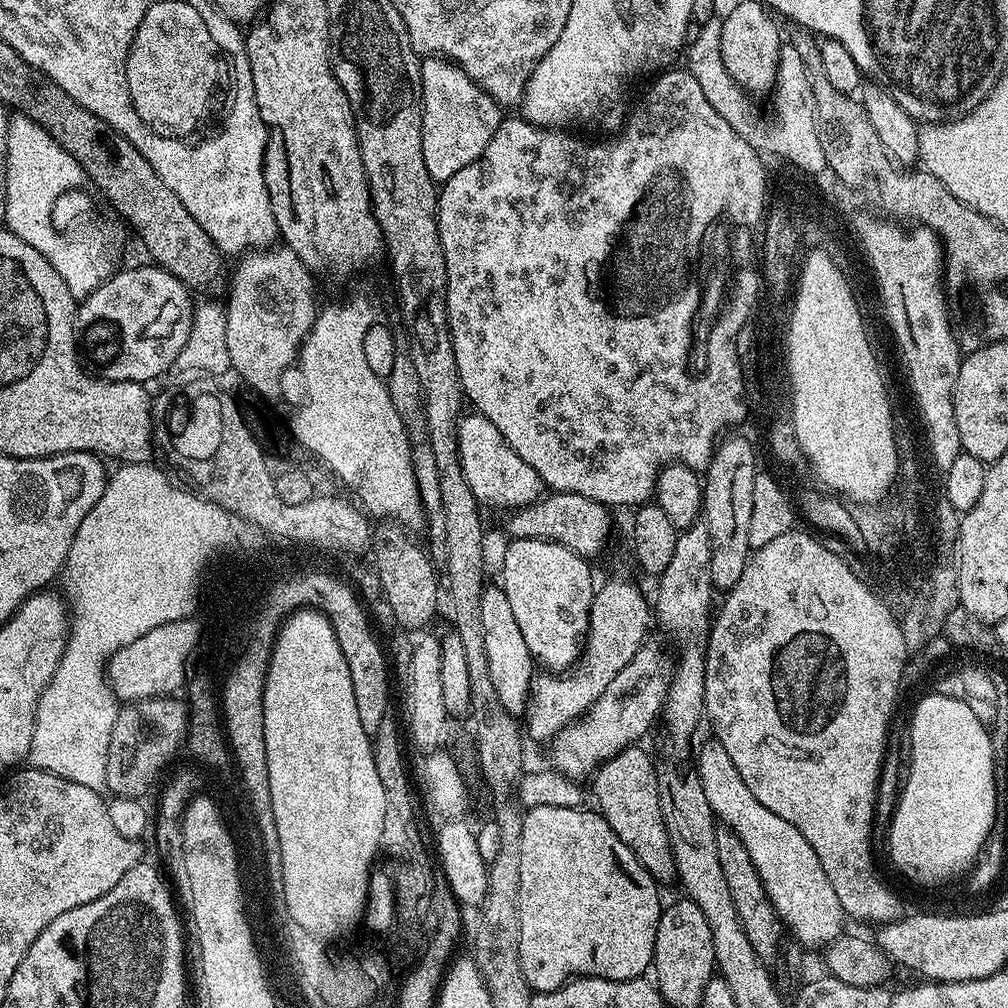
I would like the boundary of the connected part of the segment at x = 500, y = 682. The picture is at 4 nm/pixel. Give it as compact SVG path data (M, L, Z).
M484 588L480 595L480 621L482 638L486 642L486 663L490 666L490 679L494 682L498 699L501 700L502 706L506 706L511 716L523 717L538 668L522 638L522 629L518 627L518 621L510 611L510 602L506 599L503 588Z

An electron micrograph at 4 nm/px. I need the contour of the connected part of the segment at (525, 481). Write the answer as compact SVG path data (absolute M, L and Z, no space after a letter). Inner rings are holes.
M479 414L461 415L457 425L458 454L462 462L462 474L468 476L470 490L476 492L476 499L485 509L504 508L515 510L533 504L545 495L546 485L539 474L522 462L518 454L498 434L498 426L485 420Z

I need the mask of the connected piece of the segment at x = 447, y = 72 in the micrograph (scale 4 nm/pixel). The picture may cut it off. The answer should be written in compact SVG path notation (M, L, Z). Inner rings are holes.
M425 56L420 61L420 96L422 110L422 154L426 170L432 180L443 184L459 170L465 169L485 152L490 138L504 119L502 108L496 100L485 94L464 71L443 56Z

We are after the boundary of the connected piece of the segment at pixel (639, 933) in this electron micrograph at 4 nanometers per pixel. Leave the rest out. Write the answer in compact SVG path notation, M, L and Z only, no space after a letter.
M538 806L524 812L522 822L522 882L518 882L518 954L529 988L552 992L573 978L597 976L634 980L653 967L654 938L662 903L658 882L610 830L599 811Z

